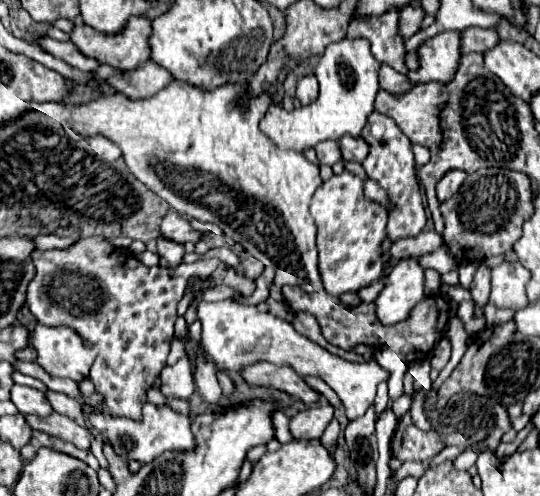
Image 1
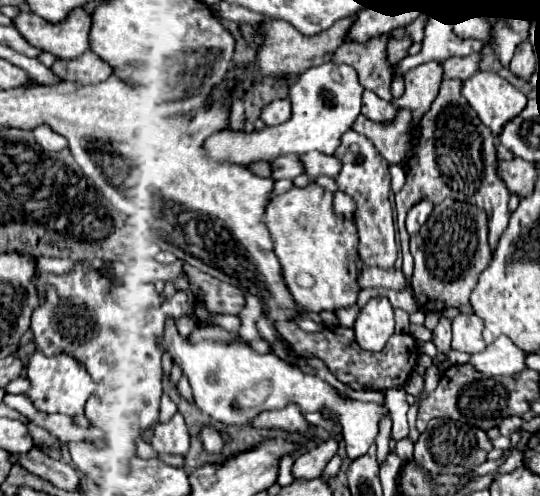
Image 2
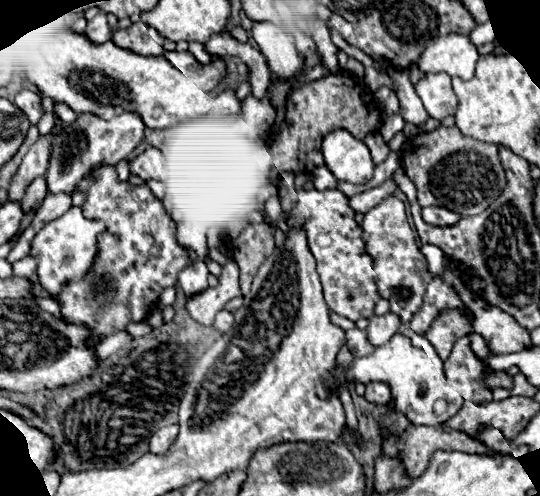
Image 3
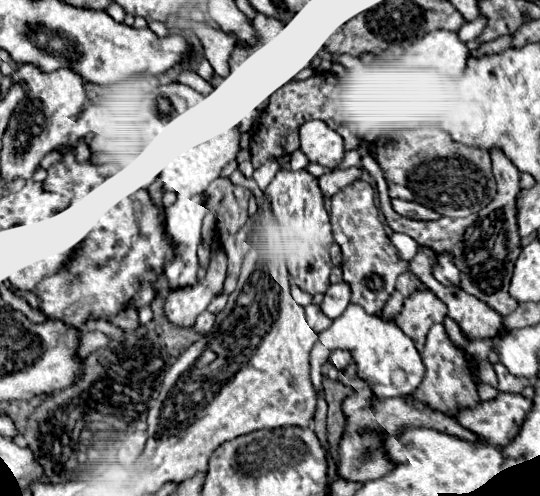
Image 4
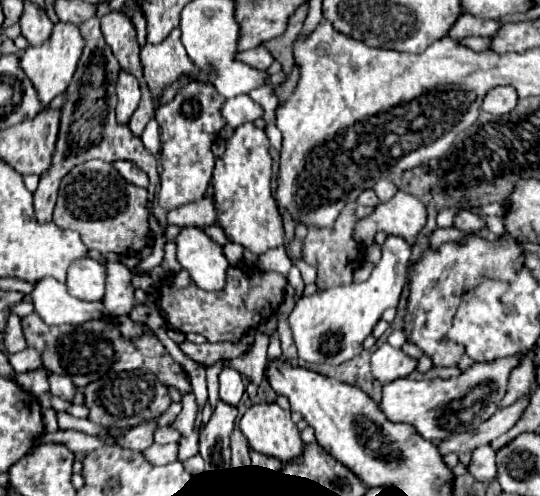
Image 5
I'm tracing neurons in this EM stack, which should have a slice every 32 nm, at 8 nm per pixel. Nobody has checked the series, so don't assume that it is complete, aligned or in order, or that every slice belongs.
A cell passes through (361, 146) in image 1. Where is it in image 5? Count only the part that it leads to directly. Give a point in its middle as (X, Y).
(240, 109)

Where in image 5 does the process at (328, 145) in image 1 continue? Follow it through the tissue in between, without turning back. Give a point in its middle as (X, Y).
(263, 97)

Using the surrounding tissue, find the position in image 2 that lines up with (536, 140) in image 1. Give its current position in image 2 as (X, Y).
(500, 168)

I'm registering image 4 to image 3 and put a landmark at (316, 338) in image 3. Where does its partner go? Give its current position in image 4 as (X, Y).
(294, 332)

